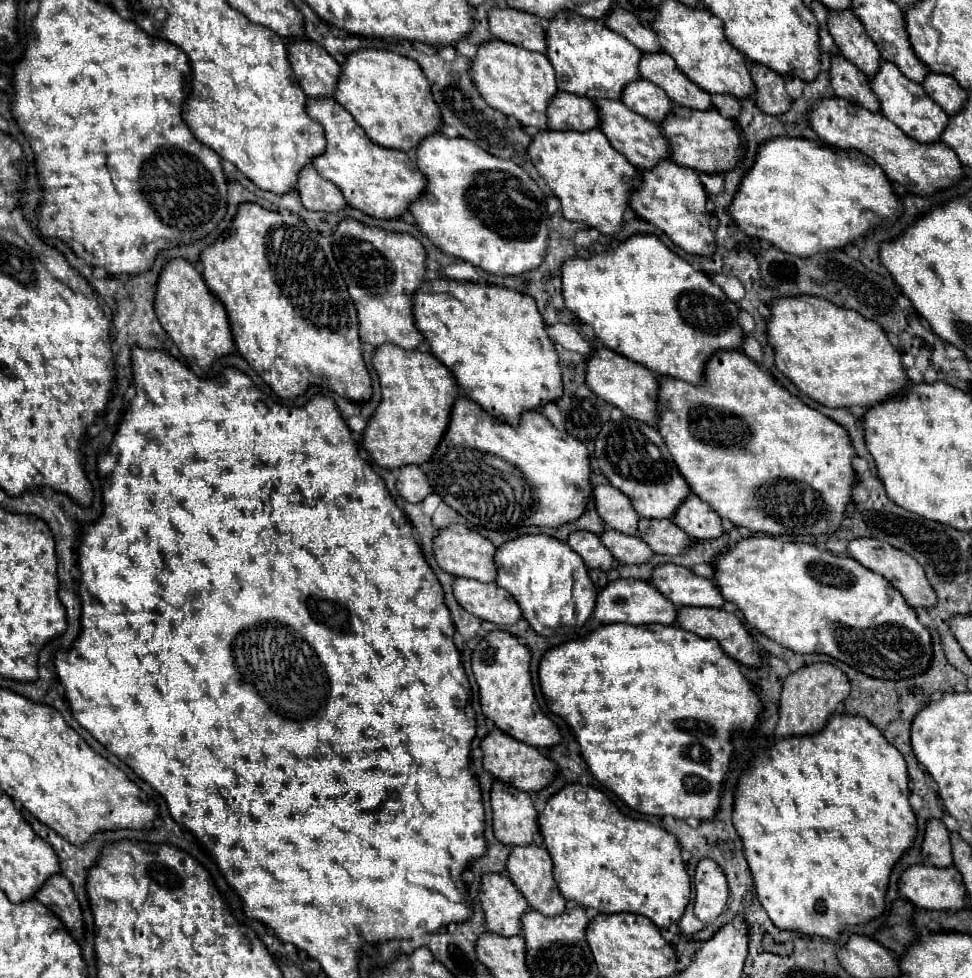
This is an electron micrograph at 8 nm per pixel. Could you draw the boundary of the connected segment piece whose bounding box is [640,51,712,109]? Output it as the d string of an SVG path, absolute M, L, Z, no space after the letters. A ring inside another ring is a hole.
M660 51L660 53L644 53L640 59L640 75L650 83L664 89L664 93L676 103L692 109L708 109L712 105L710 93L700 89L692 83L674 63L674 59Z

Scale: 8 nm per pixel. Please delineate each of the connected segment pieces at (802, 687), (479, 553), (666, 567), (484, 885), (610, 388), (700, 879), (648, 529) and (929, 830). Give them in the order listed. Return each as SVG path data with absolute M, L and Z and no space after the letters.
M810 663L790 673L782 687L780 721L774 729L774 737L818 733L824 727L828 715L836 711L836 705L842 703L848 697L848 693L850 693L848 677L832 663Z
M448 525L448 527L440 529L438 535L434 537L432 551L434 551L436 563L454 577L468 577L468 579L476 579L480 583L492 583L496 577L496 571L494 571L496 547L488 539L484 539L476 529L472 529L468 525Z
M664 563L654 567L652 587L658 589L666 599L670 599L676 607L690 607L690 605L700 605L700 607L722 607L724 599L716 585L710 579L694 575L690 569Z
M484 873L478 895L488 931L504 937L520 935L520 917L530 905L504 873Z
M596 347L594 353L586 361L586 383L596 397L608 401L610 405L618 407L626 417L644 421L654 425L656 423L656 395L658 395L658 379L652 371L648 371L644 365L638 365L616 351Z
M710 859L698 861L694 873L694 887L694 915L704 923L716 919L728 903L728 885L720 867Z
M640 519L638 537L654 551L662 555L680 555L692 543L682 529L678 529L670 519Z
M928 819L920 853L922 853L922 863L926 863L926 865L934 865L934 867L952 865L948 829L944 827L944 823L940 819Z

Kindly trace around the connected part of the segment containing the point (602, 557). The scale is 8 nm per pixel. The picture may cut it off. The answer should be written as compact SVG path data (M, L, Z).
M574 531L570 533L568 541L566 541L586 563L588 569L602 569L602 571L610 571L612 567L612 553L600 543L600 539L590 533L590 531Z

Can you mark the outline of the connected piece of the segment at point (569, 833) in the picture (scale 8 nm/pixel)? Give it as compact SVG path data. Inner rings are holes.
M578 783L564 785L548 799L544 811L538 815L538 825L544 847L548 849L554 863L554 881L564 899L596 909L598 913L628 911L644 915L658 929L666 929L682 917L690 899L690 877L684 869L676 837L662 827L642 819L626 817L602 791Z

